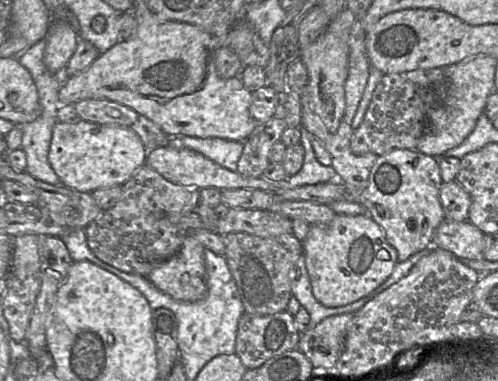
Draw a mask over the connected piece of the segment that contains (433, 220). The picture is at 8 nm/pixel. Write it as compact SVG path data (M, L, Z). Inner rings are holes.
M393 149L380 155L371 169L368 185L360 196L352 195L339 179L294 189L279 187L272 193L286 201L309 201L325 205L348 201L360 204L383 230L387 243L397 252L398 262L404 262L411 255L433 245L434 232L445 219L439 199L442 179L438 159L408 149Z

